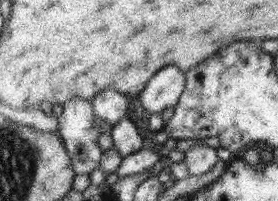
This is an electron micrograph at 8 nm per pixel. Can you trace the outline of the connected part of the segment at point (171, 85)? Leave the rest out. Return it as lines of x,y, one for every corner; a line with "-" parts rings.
177,66
161,68
148,81
145,89
133,100
137,110
146,110
148,116
160,114
165,108
175,108
185,91
185,74

